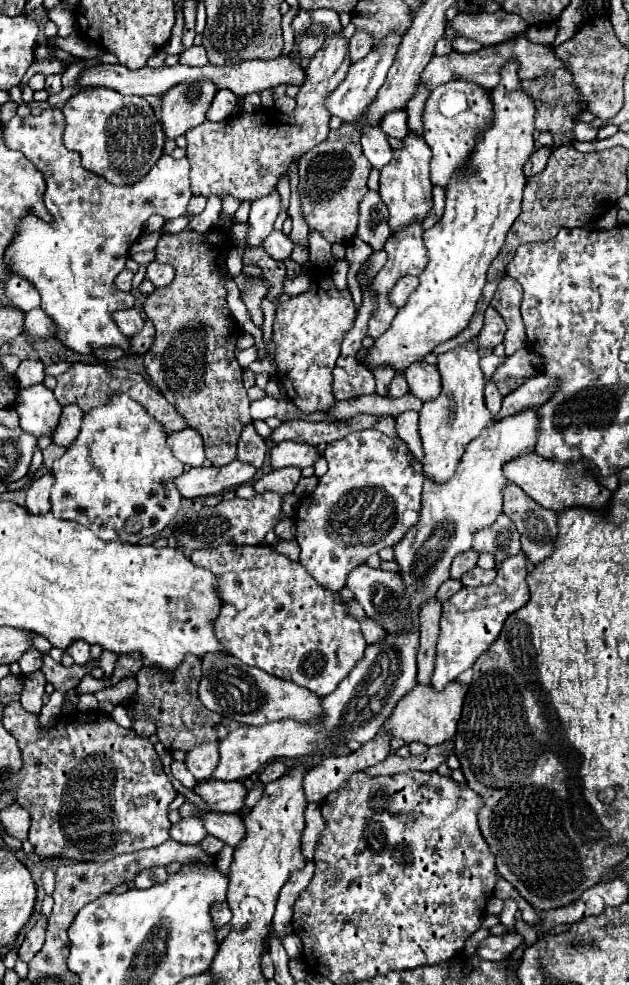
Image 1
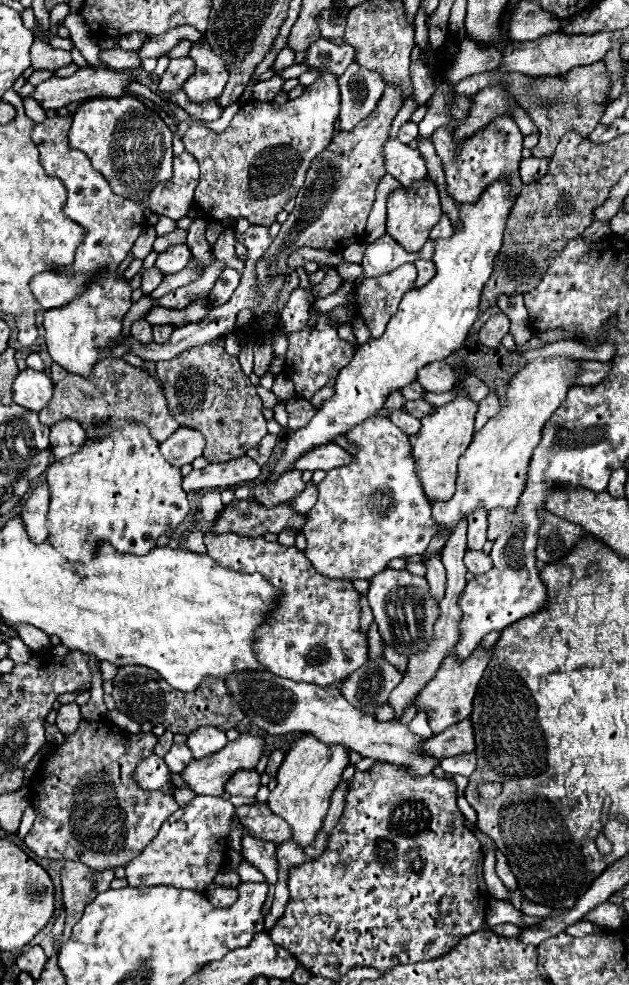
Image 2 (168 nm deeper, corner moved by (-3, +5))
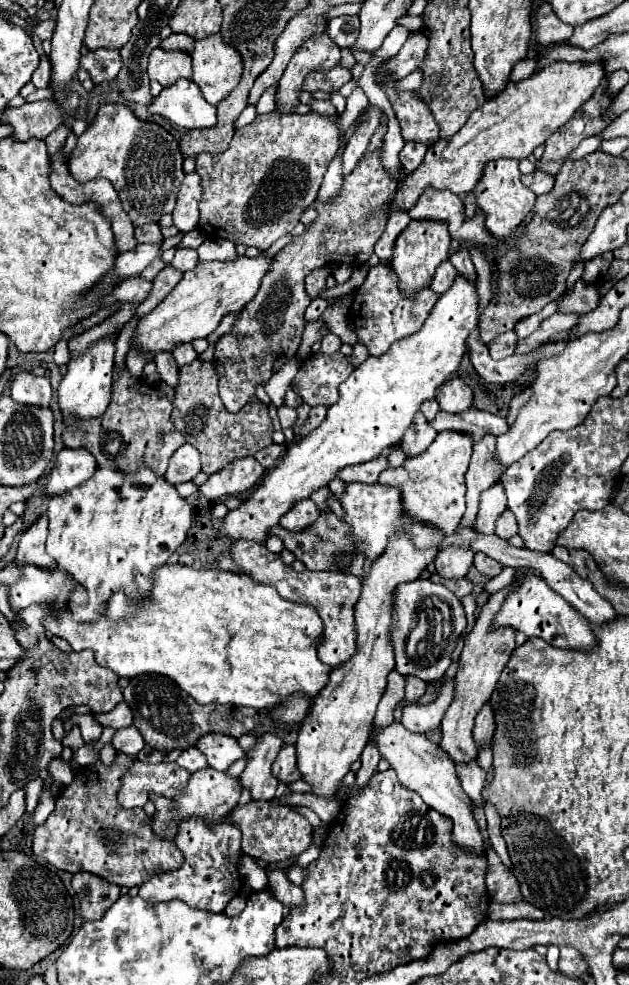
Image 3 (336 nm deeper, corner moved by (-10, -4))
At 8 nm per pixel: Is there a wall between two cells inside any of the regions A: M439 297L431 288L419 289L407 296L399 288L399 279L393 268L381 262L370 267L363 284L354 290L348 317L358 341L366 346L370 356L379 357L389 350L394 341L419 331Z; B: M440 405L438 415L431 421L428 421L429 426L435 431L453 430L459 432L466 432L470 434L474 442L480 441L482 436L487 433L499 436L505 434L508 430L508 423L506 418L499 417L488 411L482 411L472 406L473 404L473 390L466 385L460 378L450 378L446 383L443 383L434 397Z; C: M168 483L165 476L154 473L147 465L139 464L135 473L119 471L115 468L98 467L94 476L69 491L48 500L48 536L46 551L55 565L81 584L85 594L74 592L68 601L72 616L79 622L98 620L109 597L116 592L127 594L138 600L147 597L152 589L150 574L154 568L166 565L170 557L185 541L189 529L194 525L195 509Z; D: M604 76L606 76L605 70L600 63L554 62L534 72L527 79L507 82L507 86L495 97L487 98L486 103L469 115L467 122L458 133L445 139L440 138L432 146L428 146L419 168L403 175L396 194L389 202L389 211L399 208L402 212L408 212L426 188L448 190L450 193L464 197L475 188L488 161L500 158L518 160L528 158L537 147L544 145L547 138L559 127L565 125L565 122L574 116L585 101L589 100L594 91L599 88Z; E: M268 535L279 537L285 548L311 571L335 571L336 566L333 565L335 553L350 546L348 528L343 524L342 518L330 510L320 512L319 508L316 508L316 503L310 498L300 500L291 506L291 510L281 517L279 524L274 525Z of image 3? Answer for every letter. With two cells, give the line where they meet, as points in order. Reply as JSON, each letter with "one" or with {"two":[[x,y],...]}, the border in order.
{"A":"one","B":{"two":[[472,407],[455,413],[440,411]]},"C":"one","D":"one","E":{"two":[[320,512],[309,526],[299,531],[290,531],[280,524],[278,525]]}}

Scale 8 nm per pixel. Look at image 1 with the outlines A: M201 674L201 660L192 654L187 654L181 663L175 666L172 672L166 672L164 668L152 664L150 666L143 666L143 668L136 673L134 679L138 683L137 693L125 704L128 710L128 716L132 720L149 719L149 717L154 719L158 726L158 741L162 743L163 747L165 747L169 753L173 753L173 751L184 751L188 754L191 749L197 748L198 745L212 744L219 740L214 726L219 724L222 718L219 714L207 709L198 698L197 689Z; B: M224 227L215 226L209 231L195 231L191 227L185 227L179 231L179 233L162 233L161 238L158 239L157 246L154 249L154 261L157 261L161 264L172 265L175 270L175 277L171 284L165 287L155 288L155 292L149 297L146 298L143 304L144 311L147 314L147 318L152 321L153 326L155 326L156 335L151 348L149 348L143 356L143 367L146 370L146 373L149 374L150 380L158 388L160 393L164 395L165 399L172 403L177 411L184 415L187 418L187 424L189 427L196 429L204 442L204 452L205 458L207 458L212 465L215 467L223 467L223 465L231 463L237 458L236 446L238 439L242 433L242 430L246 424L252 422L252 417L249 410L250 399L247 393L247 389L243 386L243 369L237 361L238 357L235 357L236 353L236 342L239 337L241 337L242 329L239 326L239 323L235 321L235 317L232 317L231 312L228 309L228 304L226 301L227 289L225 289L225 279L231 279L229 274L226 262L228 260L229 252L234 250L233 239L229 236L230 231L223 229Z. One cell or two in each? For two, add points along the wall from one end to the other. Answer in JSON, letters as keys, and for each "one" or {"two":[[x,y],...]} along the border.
{"A":"one","B":"one"}

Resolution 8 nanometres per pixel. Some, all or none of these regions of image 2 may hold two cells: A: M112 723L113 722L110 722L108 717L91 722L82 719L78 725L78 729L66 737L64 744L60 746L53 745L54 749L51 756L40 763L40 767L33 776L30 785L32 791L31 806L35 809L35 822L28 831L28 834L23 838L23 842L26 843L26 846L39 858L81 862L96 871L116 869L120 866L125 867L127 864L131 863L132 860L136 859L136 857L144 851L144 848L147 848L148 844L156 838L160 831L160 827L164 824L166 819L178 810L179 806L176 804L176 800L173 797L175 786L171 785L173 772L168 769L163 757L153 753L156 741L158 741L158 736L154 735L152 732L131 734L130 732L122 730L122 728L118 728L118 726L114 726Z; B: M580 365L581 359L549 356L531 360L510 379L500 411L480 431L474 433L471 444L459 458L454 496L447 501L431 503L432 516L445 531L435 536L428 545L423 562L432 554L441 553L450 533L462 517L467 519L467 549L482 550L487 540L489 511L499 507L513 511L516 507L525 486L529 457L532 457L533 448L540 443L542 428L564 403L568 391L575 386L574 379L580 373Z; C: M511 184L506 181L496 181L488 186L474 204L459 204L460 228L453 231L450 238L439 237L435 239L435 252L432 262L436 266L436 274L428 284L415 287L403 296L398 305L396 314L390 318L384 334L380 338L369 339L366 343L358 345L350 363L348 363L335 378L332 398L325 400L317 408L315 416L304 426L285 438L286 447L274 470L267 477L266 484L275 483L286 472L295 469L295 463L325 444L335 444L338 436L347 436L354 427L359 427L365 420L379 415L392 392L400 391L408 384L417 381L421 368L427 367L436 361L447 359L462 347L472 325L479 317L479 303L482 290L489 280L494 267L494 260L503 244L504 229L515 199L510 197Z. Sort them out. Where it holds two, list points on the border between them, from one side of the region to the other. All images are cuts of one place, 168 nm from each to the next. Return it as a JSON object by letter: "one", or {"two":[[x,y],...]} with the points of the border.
{"A":{"two":[[152,752],[135,766],[132,779],[145,790],[160,789],[167,784],[170,785]]},"B":{"two":[[488,511],[480,504],[465,517]]},"C":"one"}

